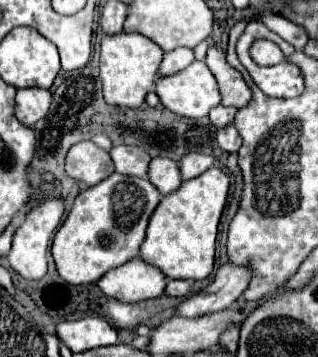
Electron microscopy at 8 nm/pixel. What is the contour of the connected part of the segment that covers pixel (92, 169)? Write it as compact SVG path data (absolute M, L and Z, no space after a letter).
M81 141L69 149L65 157L65 171L75 181L91 187L109 177L115 169L107 151L91 141Z

